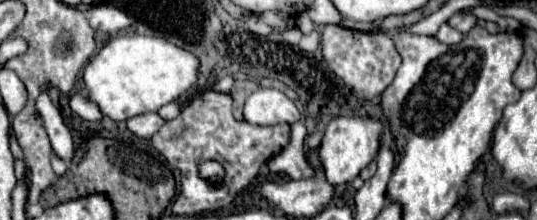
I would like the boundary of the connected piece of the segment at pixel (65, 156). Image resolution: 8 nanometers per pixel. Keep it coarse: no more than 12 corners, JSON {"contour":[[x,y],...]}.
{"contour":[[41,93],[37,109],[45,121],[53,151],[69,163],[73,139],[49,95]]}

